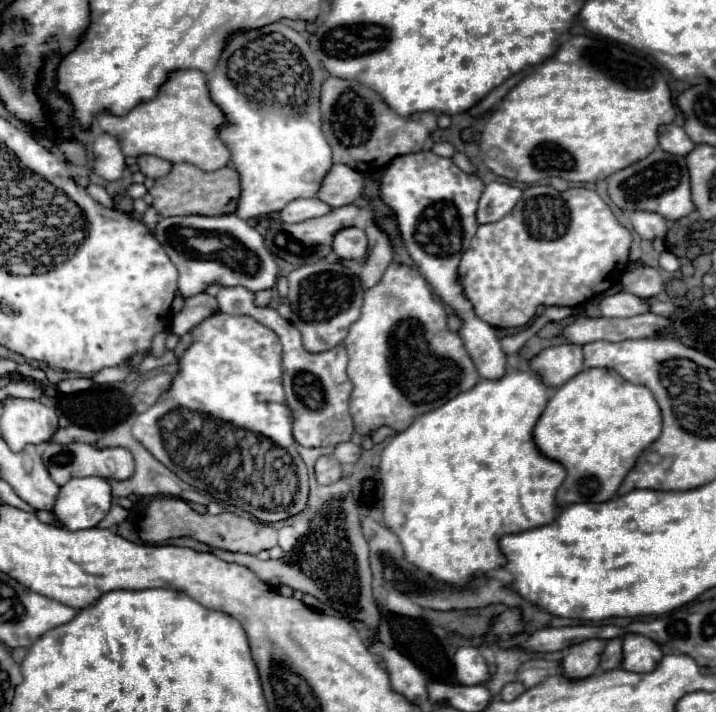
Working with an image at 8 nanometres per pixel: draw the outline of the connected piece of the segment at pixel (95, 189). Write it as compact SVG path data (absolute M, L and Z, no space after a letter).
M89 185L89 187L87 187L87 193L89 193L95 201L99 201L101 205L113 207L113 197L111 197L103 187L99 187L99 185Z

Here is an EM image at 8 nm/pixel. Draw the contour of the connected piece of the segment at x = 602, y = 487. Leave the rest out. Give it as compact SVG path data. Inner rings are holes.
M585 369L553 391L553 397L535 425L533 439L543 455L559 461L567 469L567 477L557 491L559 507L567 507L571 503L605 503L611 499L641 451L645 451L659 437L659 433L661 411L647 387L633 385L611 369Z

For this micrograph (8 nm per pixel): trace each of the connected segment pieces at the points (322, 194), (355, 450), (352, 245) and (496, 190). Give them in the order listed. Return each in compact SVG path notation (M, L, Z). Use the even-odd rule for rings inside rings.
M337 163L327 173L317 195L327 205L341 207L341 205L353 203L357 195L361 197L365 185L367 185L367 177L363 173L357 173L355 169L343 167L343 163Z
M347 441L347 443L339 443L333 451L333 457L339 461L339 463L357 463L361 459L361 447Z
M357 227L343 229L335 235L333 251L343 261L365 261L367 259L367 237Z
M489 183L479 199L477 207L477 223L495 223L503 219L503 215L511 213L515 203L521 199L521 189L505 185L505 183Z

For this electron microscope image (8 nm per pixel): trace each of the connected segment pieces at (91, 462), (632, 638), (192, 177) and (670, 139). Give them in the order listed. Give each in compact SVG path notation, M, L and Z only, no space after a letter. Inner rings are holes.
M49 443L45 445L43 453L43 463L51 475L51 479L57 485L67 483L73 477L89 477L89 475L99 475L105 479L117 479L123 481L133 475L133 457L127 449L113 447L113 449L97 449L93 445L85 443L69 443L69 445L59 445L59 443Z
M627 633L623 637L623 669L635 673L649 673L661 661L663 651L661 647L639 633Z
M177 163L173 165L169 175L155 181L149 193L153 195L153 207L161 217L191 215L191 213L199 213L199 215L233 213L239 201L239 173L233 167L223 167L219 171L207 173L193 165Z
M663 125L659 129L659 147L673 155L689 155L695 149L695 143L679 125Z

